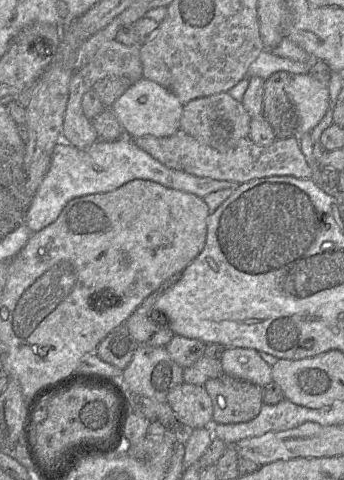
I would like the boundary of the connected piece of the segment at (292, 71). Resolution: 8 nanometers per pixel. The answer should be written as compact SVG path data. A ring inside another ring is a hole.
M264 49L248 69L248 77L259 77L264 81L271 75L284 71L290 75L307 74L318 59L311 57L308 62L298 62L282 58Z

